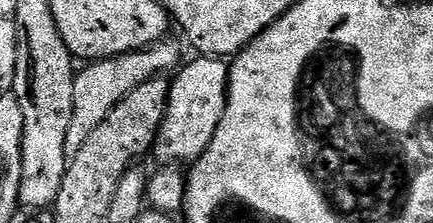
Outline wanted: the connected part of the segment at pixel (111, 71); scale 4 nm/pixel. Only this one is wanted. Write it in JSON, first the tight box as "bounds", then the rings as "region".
{"bounds":[65,38,184,157],"region":[[[164,38],[152,48],[142,48],[140,52],[128,52],[126,56],[115,56],[106,62],[91,62],[87,68],[78,73],[73,86],[73,122],[69,122],[69,134],[65,134],[65,150],[68,157],[77,154],[81,146],[85,146],[85,138],[105,122],[109,110],[125,98],[125,94],[133,94],[143,82],[149,82],[155,76],[171,74],[180,67],[184,59],[179,44],[172,38]]]}

